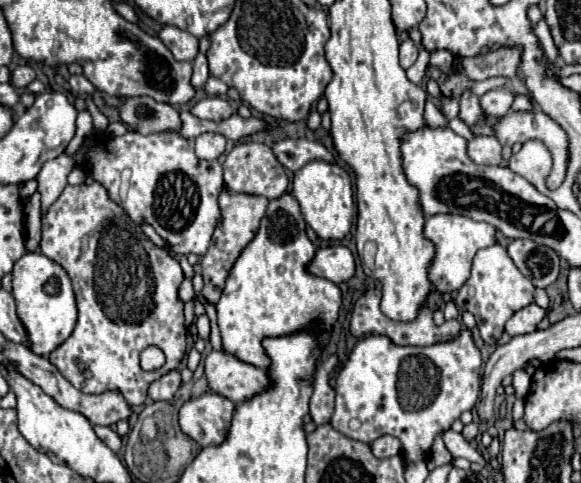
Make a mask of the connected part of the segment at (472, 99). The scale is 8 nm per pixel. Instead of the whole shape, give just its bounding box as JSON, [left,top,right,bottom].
[460,92,482,124]

